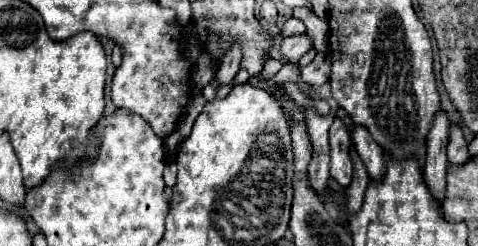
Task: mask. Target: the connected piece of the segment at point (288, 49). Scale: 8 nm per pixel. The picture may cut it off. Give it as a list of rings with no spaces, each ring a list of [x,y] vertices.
[[[296,34],[296,36],[288,36],[282,40],[282,54],[286,60],[298,62],[308,50],[312,48],[312,40],[308,38],[308,34]]]

